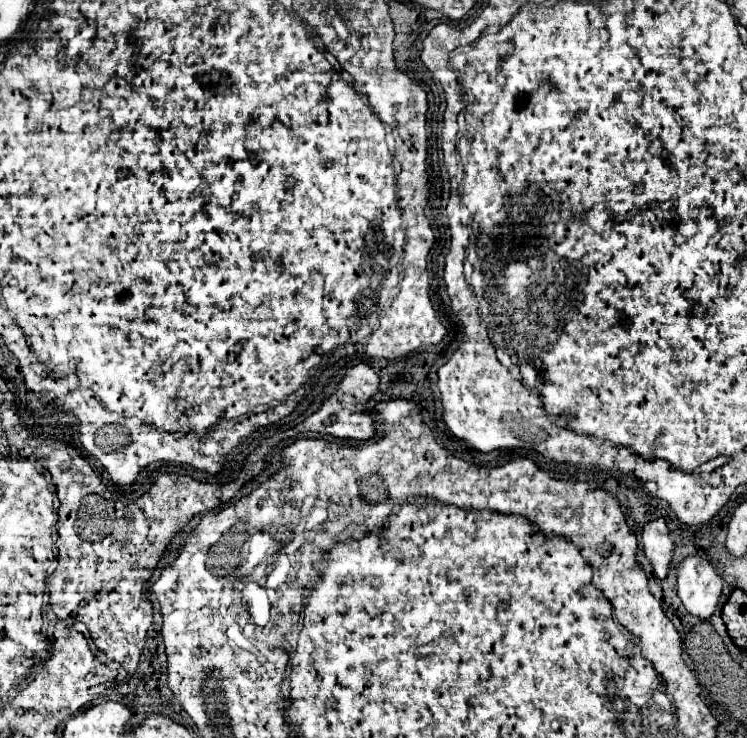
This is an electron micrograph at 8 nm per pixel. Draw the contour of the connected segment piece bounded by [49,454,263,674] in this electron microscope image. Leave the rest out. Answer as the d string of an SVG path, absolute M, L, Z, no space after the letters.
M251 454L251 460L239 480L227 484L209 484L197 482L189 476L161 474L149 492L143 494L137 502L123 504L123 500L117 500L117 496L105 484L91 486L79 498L63 496L65 500L61 502L67 502L67 518L61 518L63 524L59 528L59 566L49 578L49 590L57 590L61 594L53 594L53 602L63 604L61 608L71 608L75 620L87 626L97 650L105 652L107 658L117 660L127 672L133 674L145 646L147 630L151 628L151 602L147 598L147 582L151 580L153 570L157 568L167 546L193 516L229 502L247 482L262 471L263 463L256 462L256 454Z

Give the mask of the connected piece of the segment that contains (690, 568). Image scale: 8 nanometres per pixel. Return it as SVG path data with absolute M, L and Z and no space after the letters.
M689 556L677 566L677 592L691 616L709 620L717 612L723 578L715 572L709 560Z

